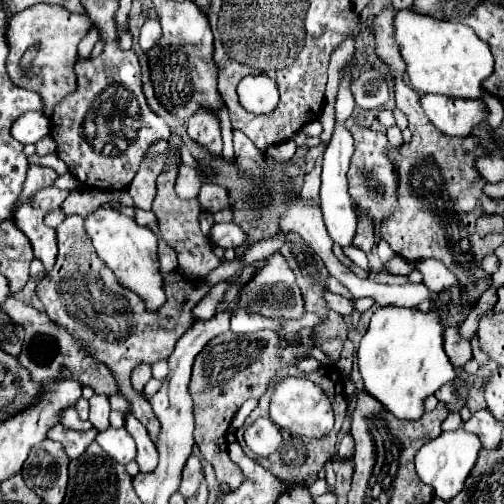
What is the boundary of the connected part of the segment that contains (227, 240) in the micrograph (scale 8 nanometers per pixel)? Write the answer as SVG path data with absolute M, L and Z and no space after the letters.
M215 223L209 231L209 239L223 249L229 249L229 247L237 249L245 245L247 235L235 223Z

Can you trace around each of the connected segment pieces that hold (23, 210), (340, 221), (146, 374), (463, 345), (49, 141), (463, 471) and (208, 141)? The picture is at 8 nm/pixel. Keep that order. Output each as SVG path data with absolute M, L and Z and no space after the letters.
M51 185L39 189L27 203L17 205L15 209L15 225L27 235L33 245L35 257L43 261L45 271L51 271L55 257L57 257L57 239L55 229L43 223L43 217L53 209L59 209L69 191L61 191L59 187Z
M343 77L341 85L339 85L339 93L337 93L337 103L335 103L335 111L337 111L337 121L335 121L335 133L325 149L323 155L323 173L321 173L321 209L323 209L323 219L327 225L327 231L331 233L333 241L341 247L351 245L351 239L355 237L355 227L357 227L357 213L353 207L353 201L347 193L347 169L349 169L349 161L353 155L353 139L351 133L345 129L345 119L351 115L355 103L349 91L349 83L351 77Z
M139 365L137 371L131 375L131 383L133 383L133 389L137 389L139 393L143 393L143 387L145 383L151 379L151 365Z
M445 327L443 347L445 347L447 357L451 359L451 363L455 367L463 367L473 357L471 355L471 343L469 343L469 339L461 337L457 327Z
M46 135L43 139L35 144L36 154L45 156L56 152L56 142L50 135Z
M459 427L455 431L441 433L431 443L425 443L419 449L419 453L415 455L415 467L417 467L421 481L427 483L429 487L433 487L433 491L439 499L449 503L449 499L453 499L455 495L459 495L463 491L463 483L469 477L473 465L477 463L479 449L481 449L479 437L473 433L467 433L463 427Z
M201 109L195 113L195 117L189 119L187 125L187 135L191 141L195 141L199 147L203 147L211 157L221 155L221 129L217 117L209 109Z

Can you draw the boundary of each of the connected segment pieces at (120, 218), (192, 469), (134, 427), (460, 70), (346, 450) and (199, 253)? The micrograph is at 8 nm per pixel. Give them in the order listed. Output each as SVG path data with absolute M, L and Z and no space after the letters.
M109 207L95 209L85 219L85 231L91 237L97 255L109 265L115 277L125 287L129 287L139 297L143 297L149 311L157 311L165 303L163 279L159 273L159 259L157 259L157 235L149 227L137 225L135 219L125 217Z
M191 455L191 457L187 459L187 463L185 463L179 491L183 493L185 499L189 499L189 497L195 495L195 491L197 491L197 487L199 487L201 481L203 481L203 467L201 467L201 461L199 461L195 455Z
M127 415L125 429L131 433L131 437L137 443L137 459L135 461L139 465L139 471L143 471L143 473L153 471L157 467L157 449L155 449L155 443L151 441L151 437L147 435L147 429L133 415Z
M409 7L395 13L393 27L399 53L407 65L409 81L419 95L439 93L461 99L479 99L483 95L481 83L493 73L493 55L489 45L481 41L469 25L419 15Z
M345 433L345 435L343 435L343 439L341 439L341 443L339 443L337 455L341 457L341 461L345 461L345 459L351 459L351 457L353 457L353 451L355 451L355 443L353 443L351 435L349 435L349 433Z
M171 167L163 175L159 175L159 179L157 179L157 195L155 195L155 201L153 201L153 213L159 219L161 235L177 251L179 271L193 277L193 279L199 279L199 277L205 277L207 273L211 273L215 267L219 267L221 259L213 253L211 241L205 239L205 235L199 229L199 213L201 213L201 209L199 209L197 199L183 201L183 199L179 199L175 195L175 189L173 189L175 187L175 177L177 177L175 167Z

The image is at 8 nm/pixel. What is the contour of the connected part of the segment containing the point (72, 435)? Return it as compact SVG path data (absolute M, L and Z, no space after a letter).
M55 425L51 427L51 431L47 431L47 437L51 437L51 441L59 441L65 447L65 453L69 459L79 457L97 437L97 429L89 429L89 431L73 431L73 429L65 429L63 425Z

